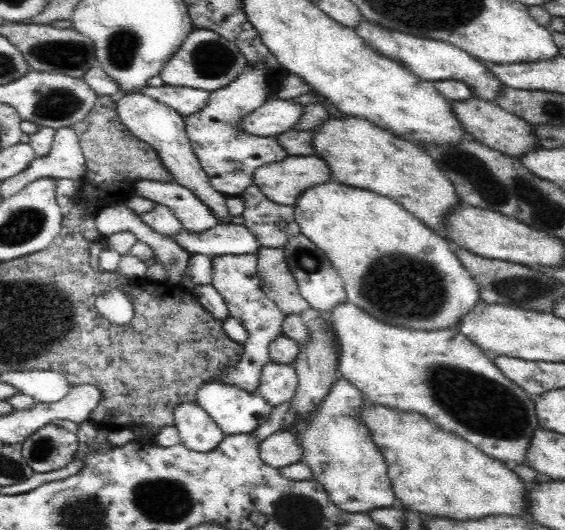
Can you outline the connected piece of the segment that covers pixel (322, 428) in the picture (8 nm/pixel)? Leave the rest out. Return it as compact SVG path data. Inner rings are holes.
M341 376L330 386L329 392L322 398L318 407L304 420L300 426L300 447L302 461L309 466L314 479L325 487L331 502L343 511L354 514L368 514L377 508L391 508L401 506L401 501L395 496L391 479L387 476L387 463L377 445L371 440L371 433L361 421L361 406L365 403L365 396L348 380Z

